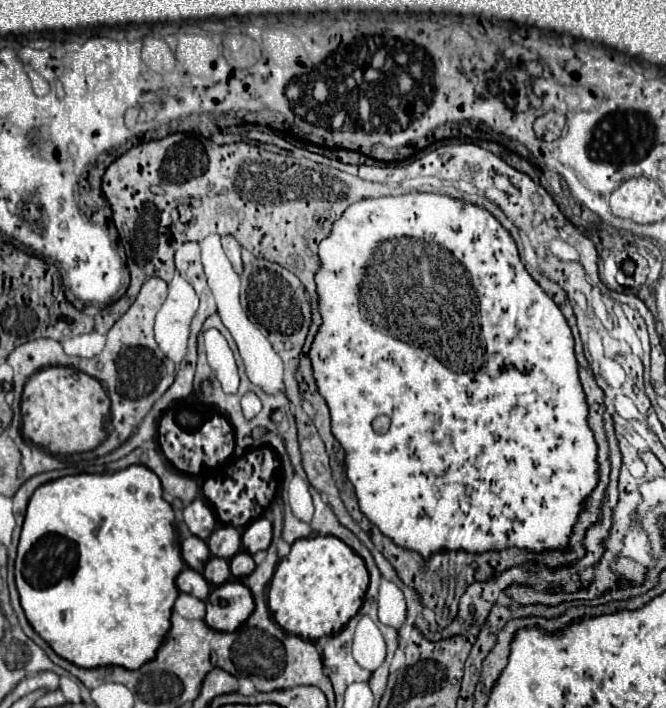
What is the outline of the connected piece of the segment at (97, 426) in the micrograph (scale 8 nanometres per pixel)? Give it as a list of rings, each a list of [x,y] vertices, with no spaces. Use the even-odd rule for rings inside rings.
[[[46,367],[30,377],[22,393],[22,431],[28,443],[40,445],[54,455],[80,453],[98,447],[106,437],[106,417],[110,417],[110,399],[102,383],[74,367]]]

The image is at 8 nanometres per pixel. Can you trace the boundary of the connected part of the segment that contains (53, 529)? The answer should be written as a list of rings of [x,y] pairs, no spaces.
[[[144,465],[114,473],[66,475],[40,485],[26,511],[16,557],[16,587],[34,631],[66,661],[78,667],[120,665],[140,669],[156,657],[168,629],[176,597],[176,577],[184,569],[174,531],[174,511],[164,499],[158,475]]]

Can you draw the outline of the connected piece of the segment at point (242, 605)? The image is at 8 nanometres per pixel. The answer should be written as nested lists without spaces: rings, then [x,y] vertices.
[[[230,579],[218,587],[214,587],[206,599],[206,623],[218,631],[234,631],[238,629],[254,611],[254,599],[250,589]]]

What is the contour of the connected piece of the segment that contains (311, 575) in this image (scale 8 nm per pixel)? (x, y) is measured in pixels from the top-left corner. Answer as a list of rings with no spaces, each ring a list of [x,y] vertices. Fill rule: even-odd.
[[[316,535],[310,539],[298,539],[292,545],[292,551],[278,563],[276,573],[270,581],[268,589],[268,605],[274,613],[276,623],[294,635],[300,635],[304,639],[316,641],[324,635],[336,635],[362,607],[364,593],[368,589],[370,577],[364,559],[354,553],[344,541],[332,535]]]

